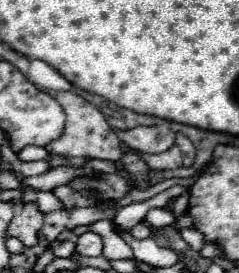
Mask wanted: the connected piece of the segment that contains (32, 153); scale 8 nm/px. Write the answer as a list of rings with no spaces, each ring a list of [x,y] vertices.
[[[28,145],[28,147],[24,147],[24,149],[18,153],[18,157],[20,157],[22,161],[38,161],[38,159],[46,159],[48,153],[46,153],[44,147]]]

